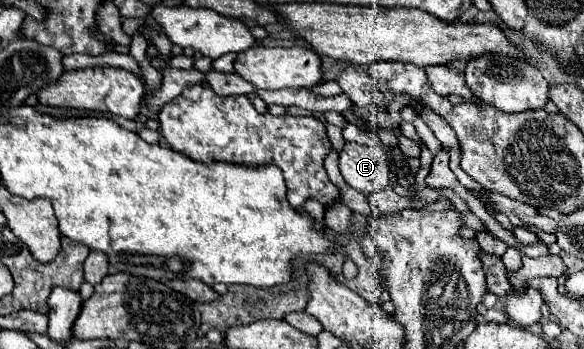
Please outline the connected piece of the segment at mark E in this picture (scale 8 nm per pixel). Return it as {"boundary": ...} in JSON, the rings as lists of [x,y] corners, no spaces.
{"boundary":[[[346,143],[340,151],[340,173],[344,181],[366,195],[372,195],[390,183],[390,167],[386,151],[360,143]]]}

